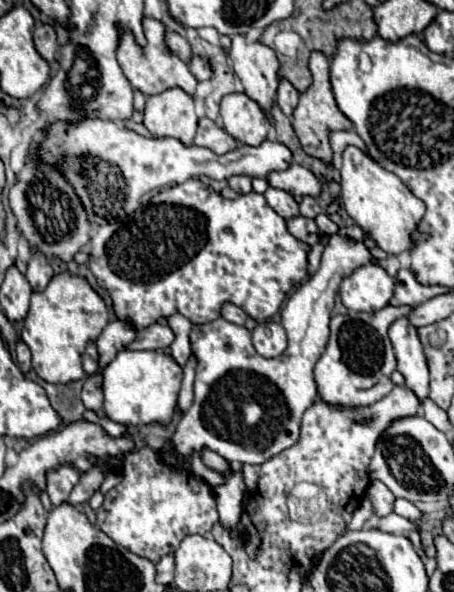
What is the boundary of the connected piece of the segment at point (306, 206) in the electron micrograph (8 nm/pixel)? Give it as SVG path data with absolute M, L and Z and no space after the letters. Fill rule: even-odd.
M304 197L302 203L300 203L300 213L302 213L304 217L314 219L314 217L320 213L320 207L318 207L316 199L314 199L314 197Z

